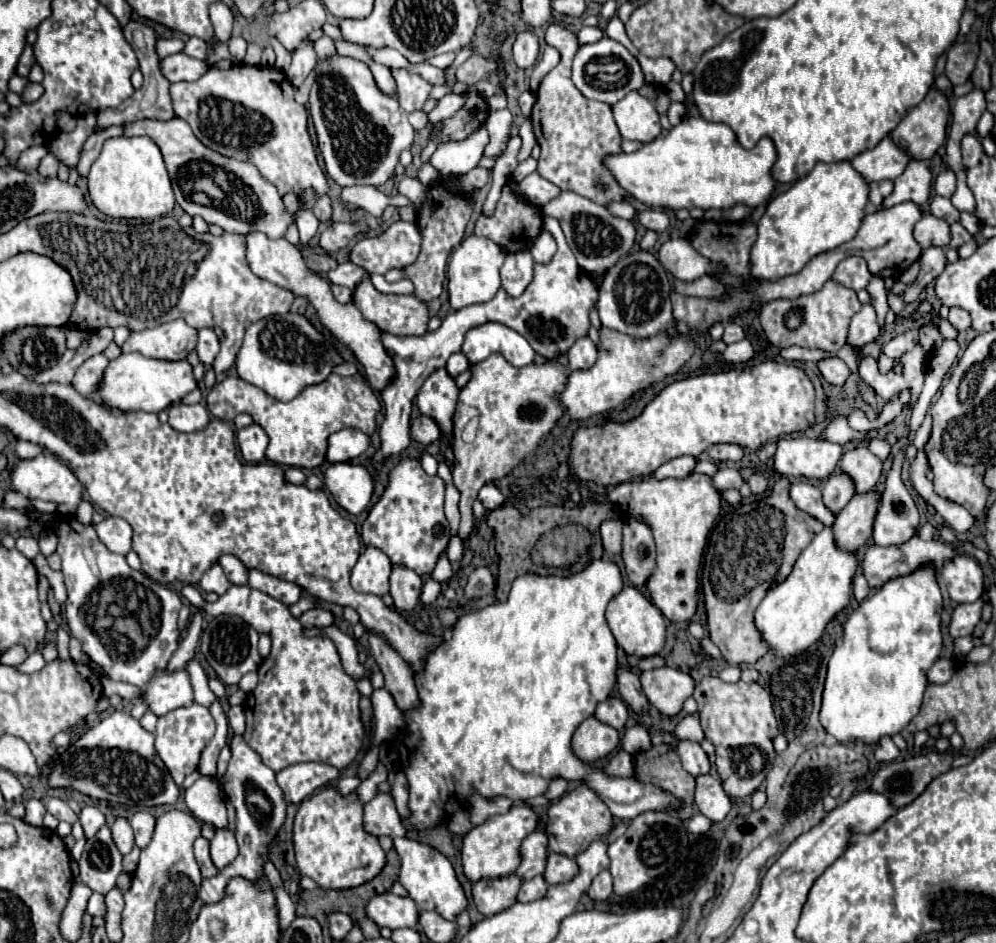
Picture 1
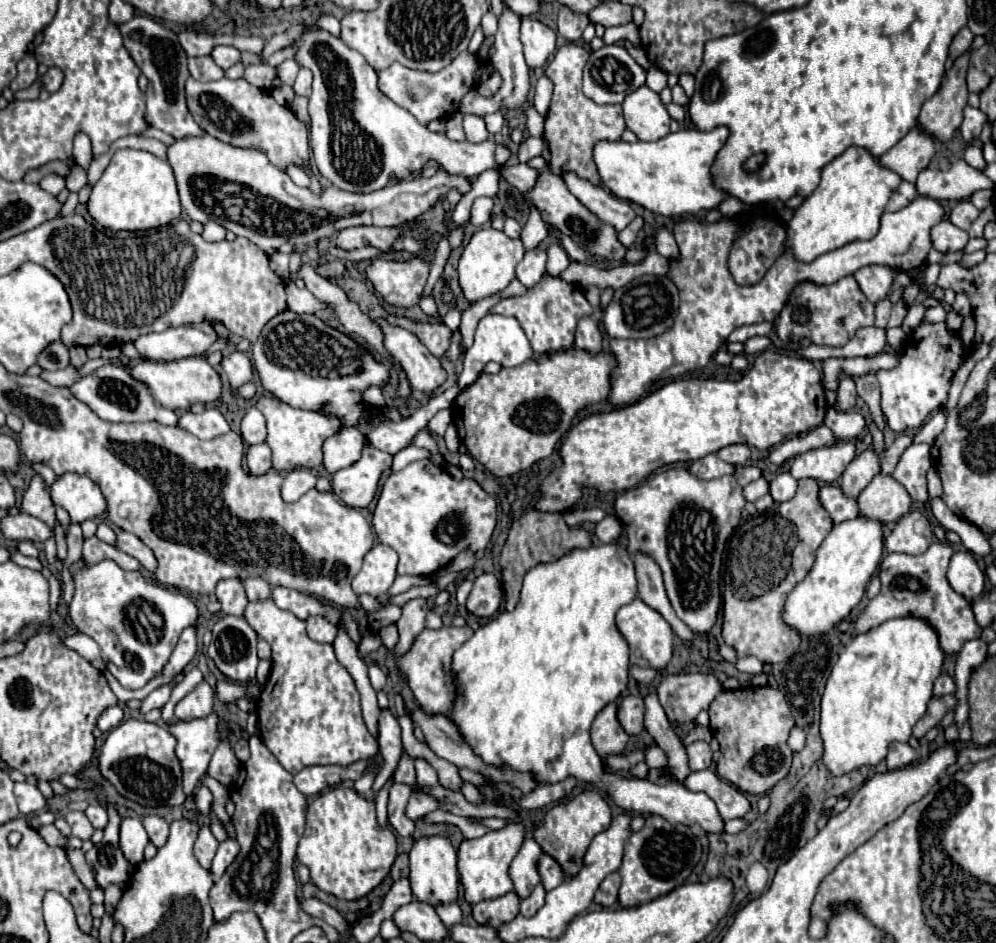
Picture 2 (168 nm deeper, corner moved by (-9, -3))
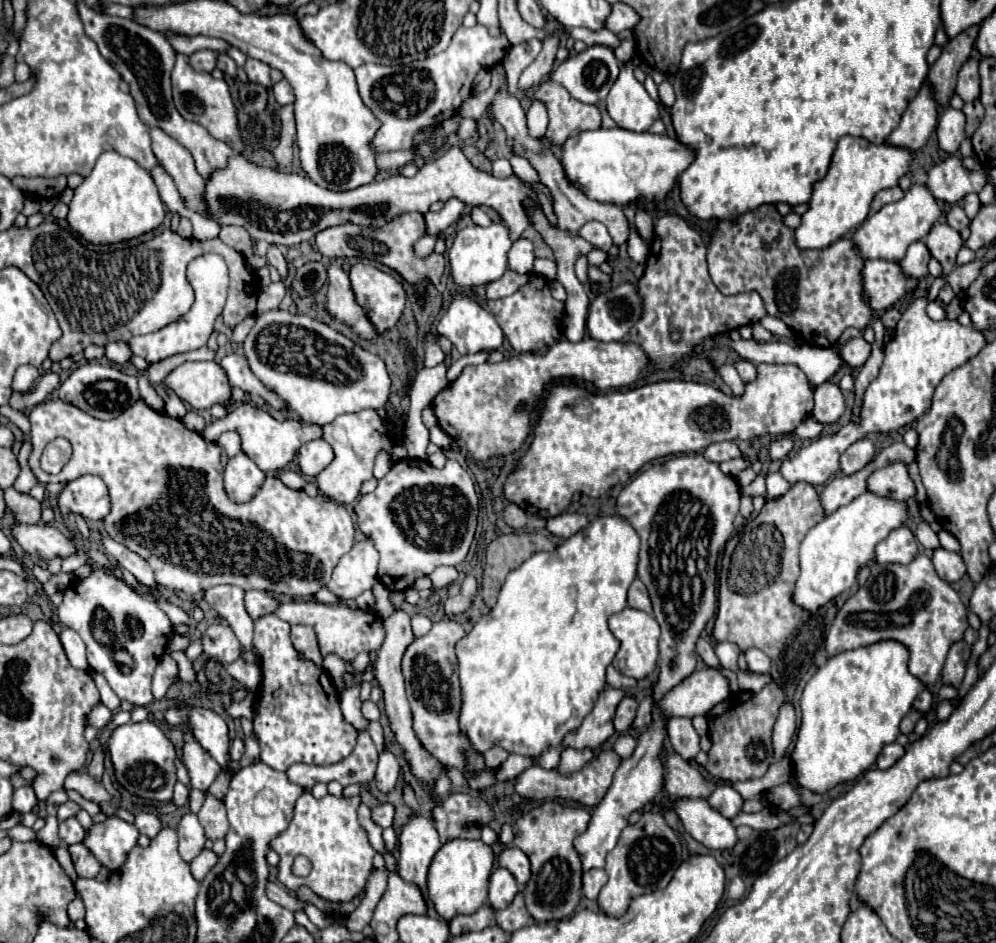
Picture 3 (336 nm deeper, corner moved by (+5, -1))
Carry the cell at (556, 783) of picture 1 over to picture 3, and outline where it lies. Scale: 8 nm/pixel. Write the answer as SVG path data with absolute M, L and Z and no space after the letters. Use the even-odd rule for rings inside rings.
M566 748L566 750L562 752L558 772L568 776L568 774L580 770L580 768L582 768L584 764L588 764L592 758L594 758L594 750L574 750L574 748Z

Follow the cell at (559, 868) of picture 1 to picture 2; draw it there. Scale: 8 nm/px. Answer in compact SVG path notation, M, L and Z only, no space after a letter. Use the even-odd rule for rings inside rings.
M542 854L542 856L540 856L538 872L540 872L540 876L542 876L542 884L544 884L544 888L546 888L546 890L556 888L556 886L558 886L558 884L562 884L562 880L564 880L562 866L560 866L552 856L546 856L546 854Z

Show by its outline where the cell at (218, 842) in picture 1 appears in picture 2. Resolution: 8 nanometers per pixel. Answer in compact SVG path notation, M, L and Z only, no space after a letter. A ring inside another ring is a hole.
M234 838L224 840L224 842L218 846L218 852L216 852L214 860L212 860L212 870L210 870L210 872L212 872L216 878L220 878L222 872L226 872L226 868L234 862L234 858L238 856L238 852L240 852L238 840L234 840Z

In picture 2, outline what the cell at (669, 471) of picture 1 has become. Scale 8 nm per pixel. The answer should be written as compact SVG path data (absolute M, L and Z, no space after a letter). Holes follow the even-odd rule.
M708 454L708 456L692 462L688 466L688 470L700 480L712 480L712 478L720 478L724 474L732 474L734 466L728 462L722 462L716 454Z

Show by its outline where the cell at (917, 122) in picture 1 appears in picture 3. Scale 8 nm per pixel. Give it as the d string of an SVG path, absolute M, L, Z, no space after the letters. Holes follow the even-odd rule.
M970 26L968 30L960 32L942 48L942 56L930 68L928 80L934 86L934 98L940 106L948 106L950 96L954 94L956 88L956 76L962 64L970 58L976 36L978 36L978 26Z

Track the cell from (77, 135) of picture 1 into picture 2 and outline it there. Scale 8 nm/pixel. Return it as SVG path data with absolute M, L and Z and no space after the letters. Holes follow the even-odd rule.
M72 158L70 176L66 178L66 188L68 188L70 192L78 192L84 184L86 184L86 170Z

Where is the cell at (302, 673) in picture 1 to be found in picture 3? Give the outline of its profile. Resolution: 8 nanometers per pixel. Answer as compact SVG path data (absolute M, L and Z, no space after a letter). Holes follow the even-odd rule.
M276 614L254 622L254 646L262 660L262 684L258 690L258 716L254 732L262 748L262 762L274 770L288 770L296 762L334 764L346 758L356 744L356 728L340 712L338 690L330 676L308 660L300 660L290 642L290 624Z

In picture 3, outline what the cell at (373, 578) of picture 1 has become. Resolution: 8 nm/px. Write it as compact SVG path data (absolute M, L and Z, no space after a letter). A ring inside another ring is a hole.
M362 540L352 546L348 554L340 558L340 562L332 570L332 580L326 588L336 594L342 602L360 596L364 590L374 586L378 568L378 550L372 542Z

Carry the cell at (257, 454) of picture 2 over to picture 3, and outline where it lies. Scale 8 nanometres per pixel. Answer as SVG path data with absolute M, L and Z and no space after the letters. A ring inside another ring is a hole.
M244 454L230 458L224 472L224 490L232 502L250 502L260 490L266 474Z

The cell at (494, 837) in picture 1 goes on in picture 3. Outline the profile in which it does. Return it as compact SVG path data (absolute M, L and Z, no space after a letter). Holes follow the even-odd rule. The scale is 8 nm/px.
M452 840L446 842L434 856L428 868L428 898L444 920L456 914L472 914L488 898L488 878L494 866L494 852L482 840Z

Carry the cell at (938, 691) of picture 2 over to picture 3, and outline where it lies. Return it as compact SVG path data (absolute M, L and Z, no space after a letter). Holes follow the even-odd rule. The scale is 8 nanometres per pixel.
M924 690L916 700L914 700L914 710L918 710L920 714L928 714L932 708L932 694L928 690Z

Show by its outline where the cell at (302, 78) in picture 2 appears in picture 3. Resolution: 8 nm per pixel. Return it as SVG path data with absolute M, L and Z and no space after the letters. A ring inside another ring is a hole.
M280 80L278 84L272 86L272 92L274 92L274 98L280 106L284 104L292 104L294 102L294 94L292 94L292 86L288 86L286 80Z

